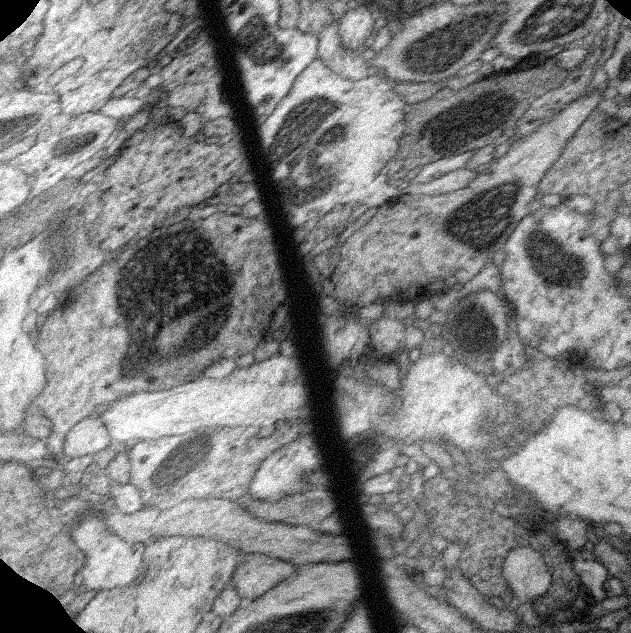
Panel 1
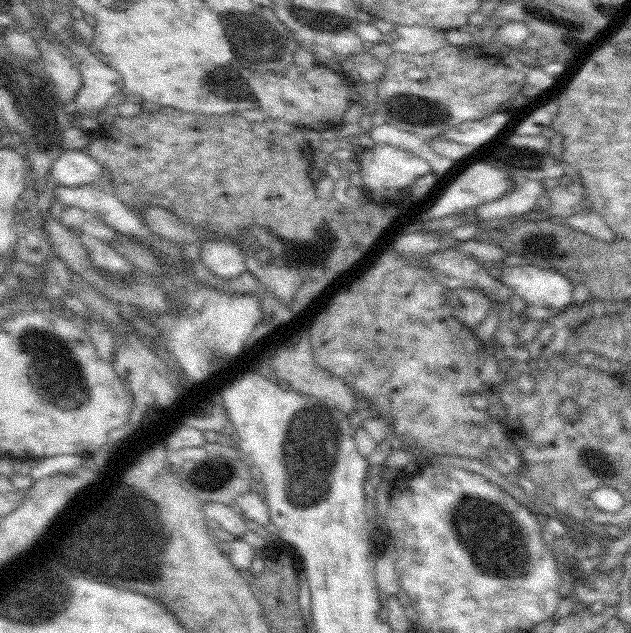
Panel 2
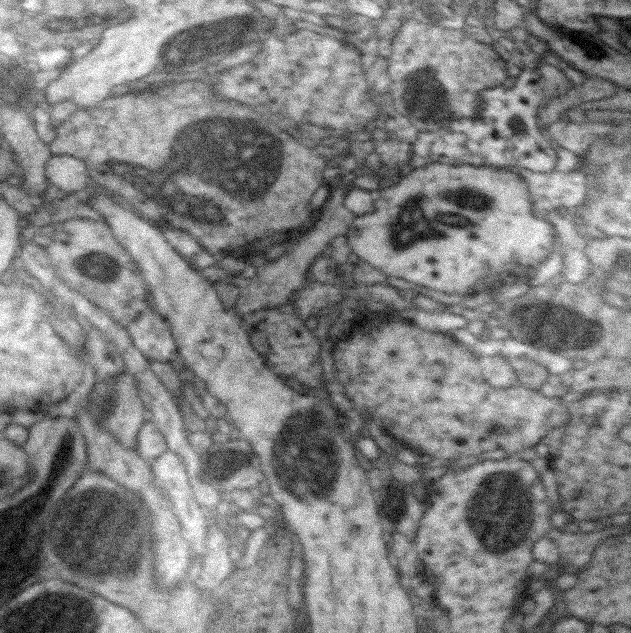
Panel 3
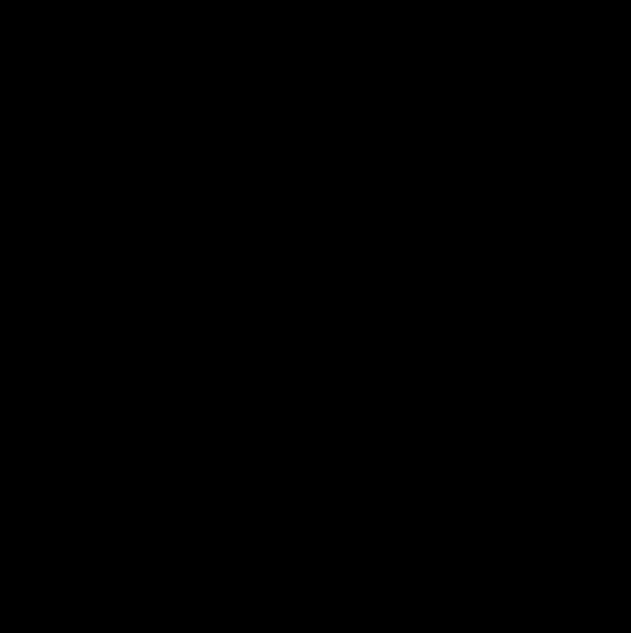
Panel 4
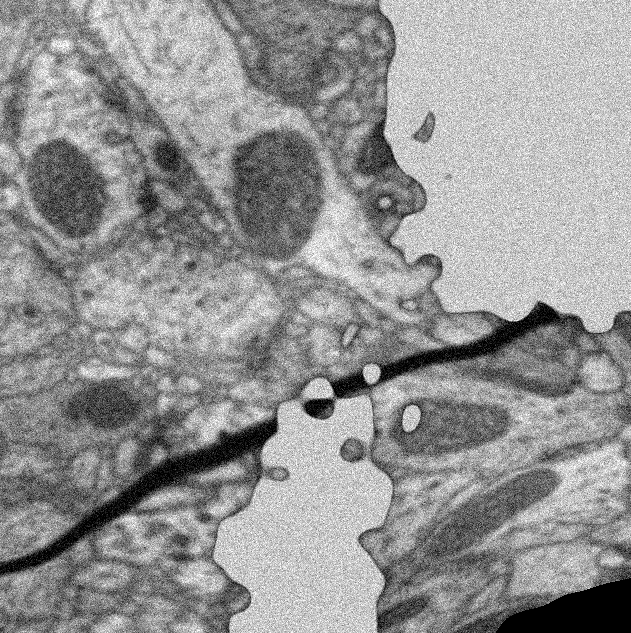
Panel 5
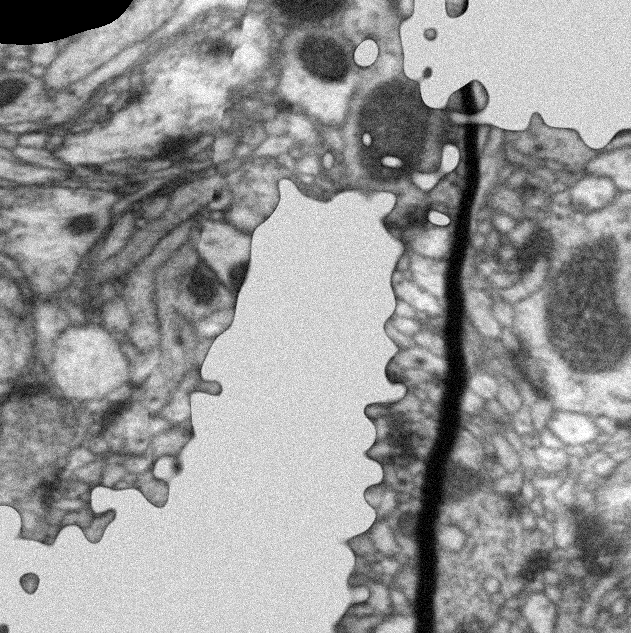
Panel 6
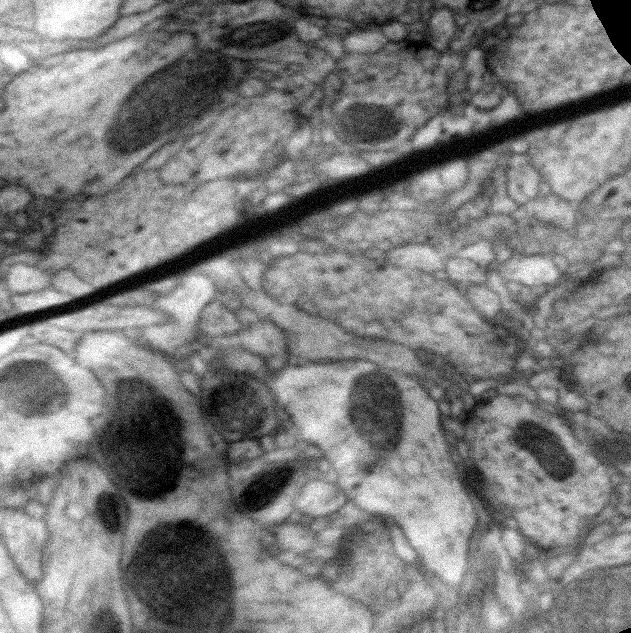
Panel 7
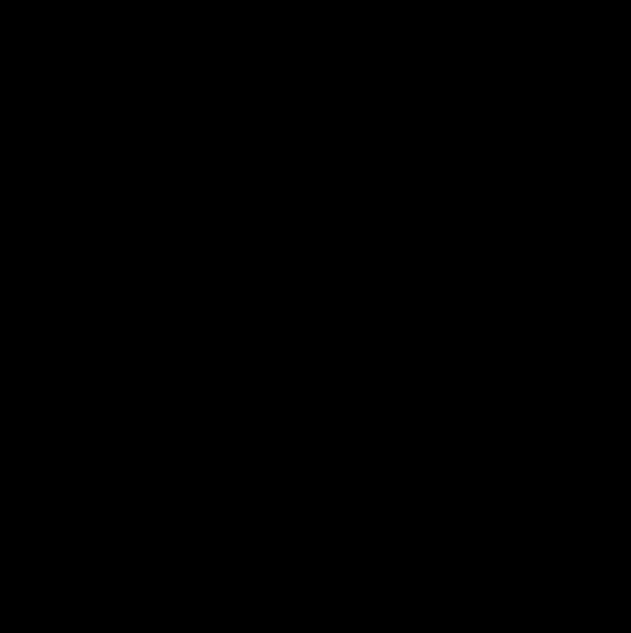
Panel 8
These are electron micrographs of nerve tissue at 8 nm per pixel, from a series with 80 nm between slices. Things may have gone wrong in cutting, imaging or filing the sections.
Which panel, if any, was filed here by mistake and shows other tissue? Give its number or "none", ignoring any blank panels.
6

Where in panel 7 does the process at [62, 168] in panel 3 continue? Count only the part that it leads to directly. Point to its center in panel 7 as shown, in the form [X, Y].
[26, 279]

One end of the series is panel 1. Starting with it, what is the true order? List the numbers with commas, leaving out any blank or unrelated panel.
1, 3, 5, 2, 7

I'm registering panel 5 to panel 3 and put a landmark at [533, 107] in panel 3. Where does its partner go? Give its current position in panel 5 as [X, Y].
[175, 595]

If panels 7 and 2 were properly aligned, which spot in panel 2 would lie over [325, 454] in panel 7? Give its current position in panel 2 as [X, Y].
[260, 472]

